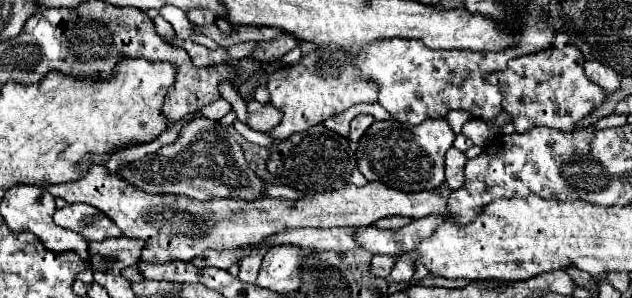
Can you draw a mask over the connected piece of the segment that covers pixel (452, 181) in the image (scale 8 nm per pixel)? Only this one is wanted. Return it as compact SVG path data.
M449 148L447 156L445 156L445 184L451 190L457 190L463 186L463 168L465 168L467 156L457 150L457 148Z

